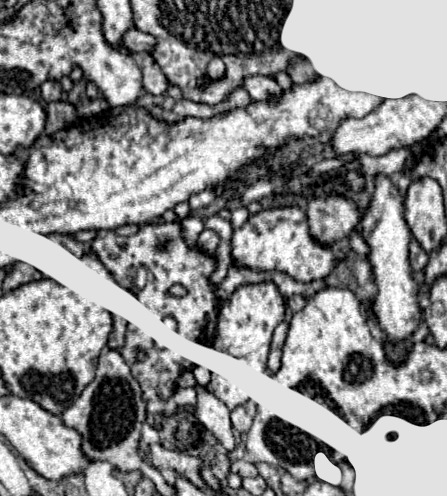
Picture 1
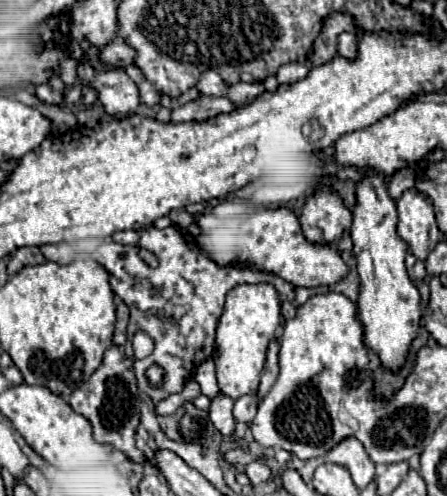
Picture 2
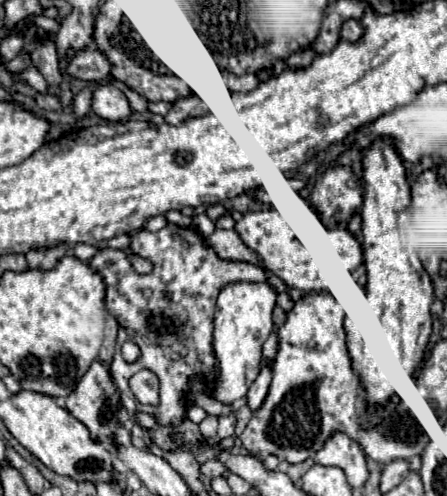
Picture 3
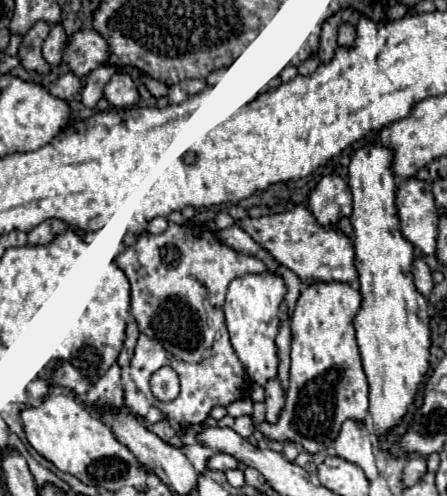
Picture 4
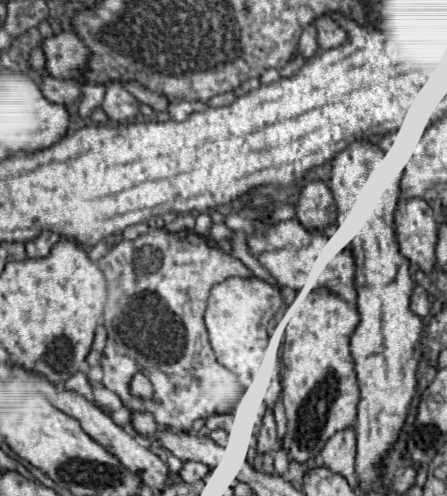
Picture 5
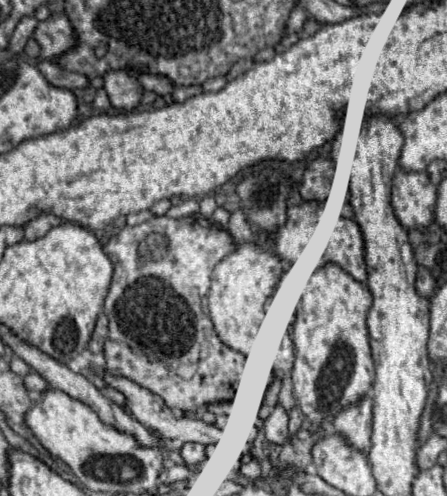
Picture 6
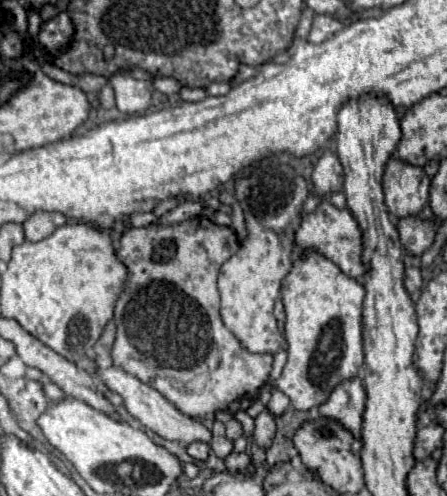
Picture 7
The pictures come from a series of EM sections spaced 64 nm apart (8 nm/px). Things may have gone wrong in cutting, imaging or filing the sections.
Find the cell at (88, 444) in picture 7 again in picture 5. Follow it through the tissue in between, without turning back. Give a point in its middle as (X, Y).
(55, 441)

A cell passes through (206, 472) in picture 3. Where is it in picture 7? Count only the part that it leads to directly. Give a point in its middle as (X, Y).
(199, 450)

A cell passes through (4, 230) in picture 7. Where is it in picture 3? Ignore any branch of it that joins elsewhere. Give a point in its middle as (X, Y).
(8, 262)

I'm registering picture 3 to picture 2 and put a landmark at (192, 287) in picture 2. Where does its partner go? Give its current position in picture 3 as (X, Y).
(186, 292)

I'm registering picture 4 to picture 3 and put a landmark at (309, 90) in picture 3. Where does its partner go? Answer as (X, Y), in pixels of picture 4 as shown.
(312, 104)

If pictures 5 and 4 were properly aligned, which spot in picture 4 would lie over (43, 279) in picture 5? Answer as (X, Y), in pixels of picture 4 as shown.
(42, 261)

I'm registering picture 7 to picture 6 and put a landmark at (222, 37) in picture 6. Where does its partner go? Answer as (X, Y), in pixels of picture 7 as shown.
(232, 41)

